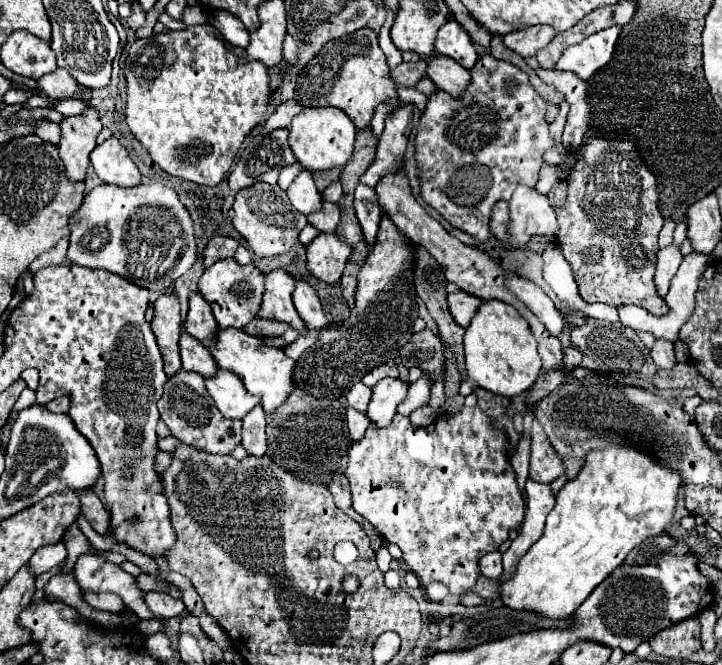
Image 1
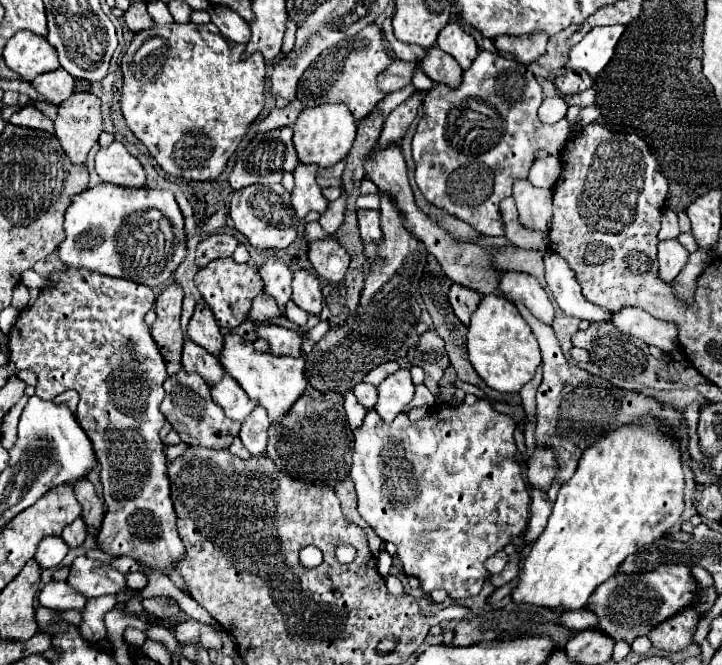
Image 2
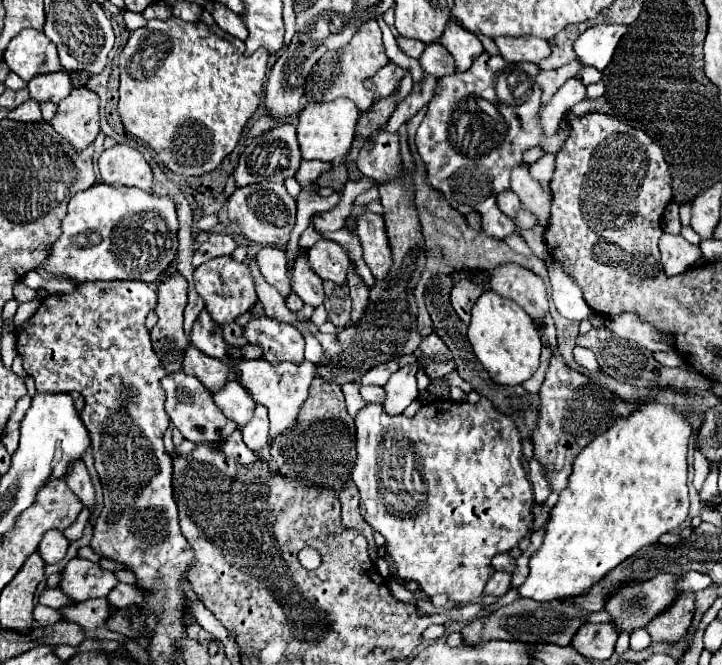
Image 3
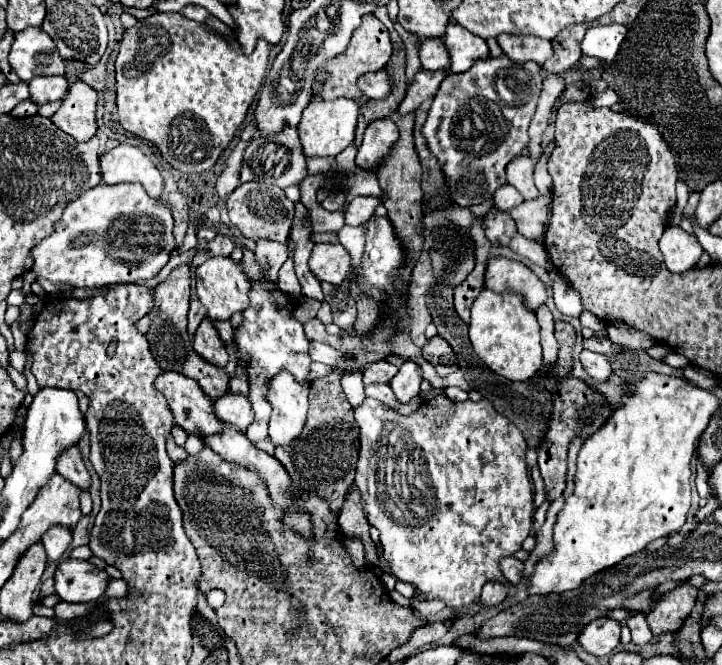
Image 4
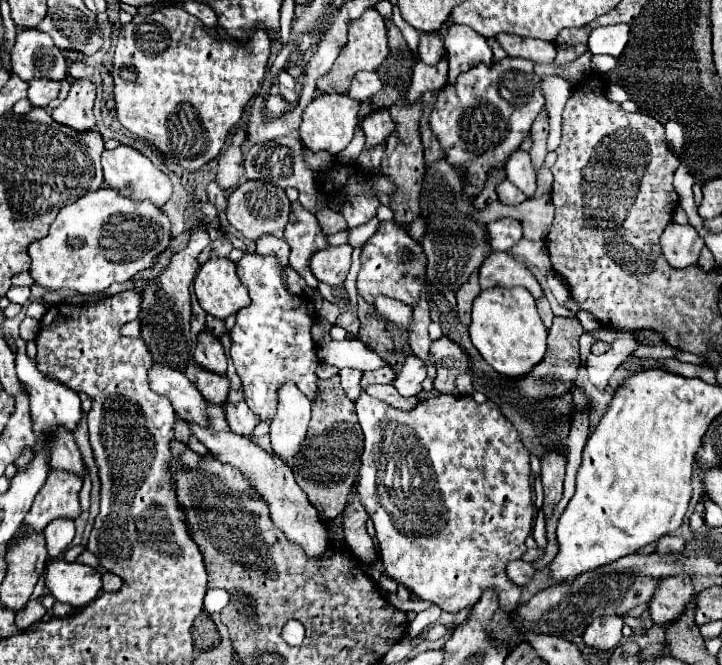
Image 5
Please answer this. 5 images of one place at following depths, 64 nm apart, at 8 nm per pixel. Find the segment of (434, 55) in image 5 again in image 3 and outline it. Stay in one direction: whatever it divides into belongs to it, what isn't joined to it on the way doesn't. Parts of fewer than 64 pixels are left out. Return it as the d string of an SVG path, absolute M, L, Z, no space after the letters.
M432 42L432 44L426 46L424 54L420 56L420 66L424 68L426 74L430 74L430 76L434 76L438 80L456 72L456 62L444 50L444 46L438 44L438 42Z

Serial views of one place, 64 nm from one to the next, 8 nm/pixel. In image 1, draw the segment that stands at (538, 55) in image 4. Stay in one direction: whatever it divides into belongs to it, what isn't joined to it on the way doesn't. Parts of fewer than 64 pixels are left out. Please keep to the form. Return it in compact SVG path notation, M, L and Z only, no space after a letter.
M530 26L524 30L516 30L504 36L504 44L518 52L522 58L536 56L538 50L542 50L552 38L556 36L556 30L552 26Z

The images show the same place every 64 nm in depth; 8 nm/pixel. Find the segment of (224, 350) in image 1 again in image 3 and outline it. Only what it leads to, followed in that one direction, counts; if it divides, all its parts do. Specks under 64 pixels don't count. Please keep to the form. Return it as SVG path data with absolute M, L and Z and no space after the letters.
M238 346L230 348L228 358L234 362L236 372L238 372L238 380L240 384L246 388L246 392L252 396L254 402L262 404L268 408L268 416L270 416L270 436L276 438L280 436L284 430L294 428L296 424L296 416L300 410L300 404L306 400L308 396L308 386L314 380L314 372L316 366L308 360L302 360L300 364L292 364L292 362L282 362L278 366L272 366L270 362L266 362L264 358L256 358L256 360L244 360L242 350Z

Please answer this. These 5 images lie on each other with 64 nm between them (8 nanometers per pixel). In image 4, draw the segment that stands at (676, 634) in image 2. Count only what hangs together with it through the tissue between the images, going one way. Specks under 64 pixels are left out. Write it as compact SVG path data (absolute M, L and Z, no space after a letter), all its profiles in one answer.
M682 584L672 592L660 596L652 612L646 616L652 634L678 632L678 628L684 624L684 620L690 616L694 608L696 596L698 596L698 590L688 584Z

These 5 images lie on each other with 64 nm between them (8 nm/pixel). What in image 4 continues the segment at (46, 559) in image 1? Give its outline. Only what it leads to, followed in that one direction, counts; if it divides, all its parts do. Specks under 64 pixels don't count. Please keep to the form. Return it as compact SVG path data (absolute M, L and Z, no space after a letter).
M52 526L48 532L44 532L42 536L42 544L46 550L46 556L50 562L58 562L62 558L62 554L68 550L72 540L72 530L70 528L60 528L60 526Z

